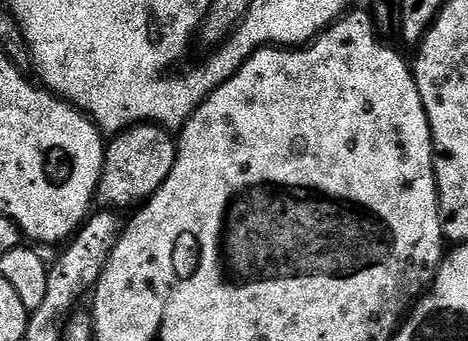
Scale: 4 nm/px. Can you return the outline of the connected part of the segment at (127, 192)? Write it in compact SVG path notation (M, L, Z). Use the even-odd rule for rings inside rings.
M137 123L115 134L106 143L106 156L98 182L97 202L106 209L137 208L164 185L172 165L176 165L178 145L175 136L156 123ZM171 135L171 136L170 136ZM102 202L102 203L101 203Z

